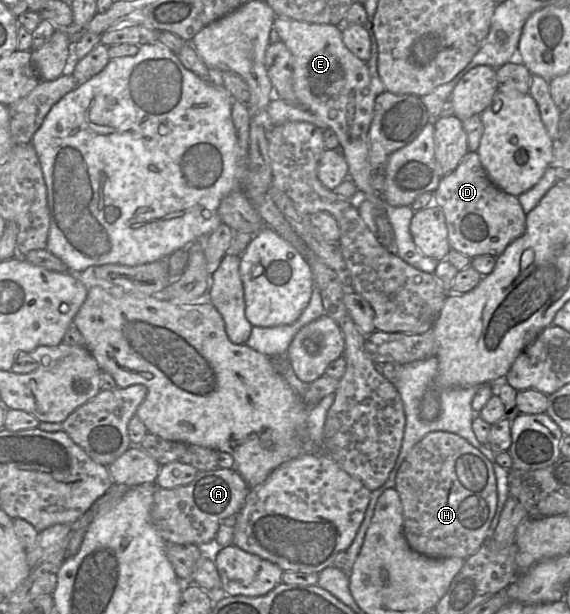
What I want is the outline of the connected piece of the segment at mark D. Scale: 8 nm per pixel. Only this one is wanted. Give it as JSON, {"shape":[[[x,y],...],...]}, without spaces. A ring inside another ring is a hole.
{"shape":[[[468,151],[456,169],[442,176],[433,192],[433,203],[444,213],[451,249],[469,258],[479,255],[496,258],[525,232],[526,214],[518,197],[504,192],[491,181],[477,152]]]}

